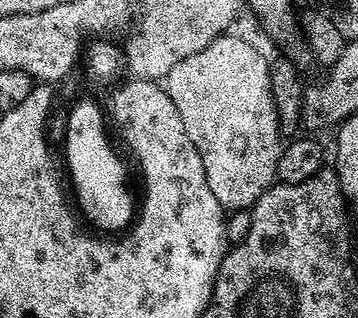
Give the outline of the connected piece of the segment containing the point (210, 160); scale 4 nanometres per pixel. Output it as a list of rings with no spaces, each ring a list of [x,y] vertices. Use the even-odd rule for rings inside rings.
[[[228,32],[201,48],[201,52],[193,52],[193,56],[185,56],[185,60],[173,64],[165,79],[169,100],[177,104],[185,132],[189,132],[189,140],[193,140],[197,152],[201,152],[201,164],[205,164],[209,188],[213,196],[217,196],[217,204],[221,204],[227,212],[251,210],[256,200],[277,182],[275,173],[281,135],[277,108],[273,104],[273,92],[269,84],[270,71],[269,58],[253,43],[238,38],[235,32]]]

